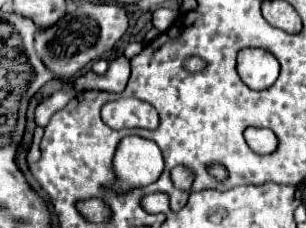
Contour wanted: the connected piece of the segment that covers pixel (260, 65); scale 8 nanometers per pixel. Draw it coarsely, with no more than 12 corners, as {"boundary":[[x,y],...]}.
{"boundary":[[242,48],[236,70],[252,90],[278,78],[278,60],[262,48]]}

